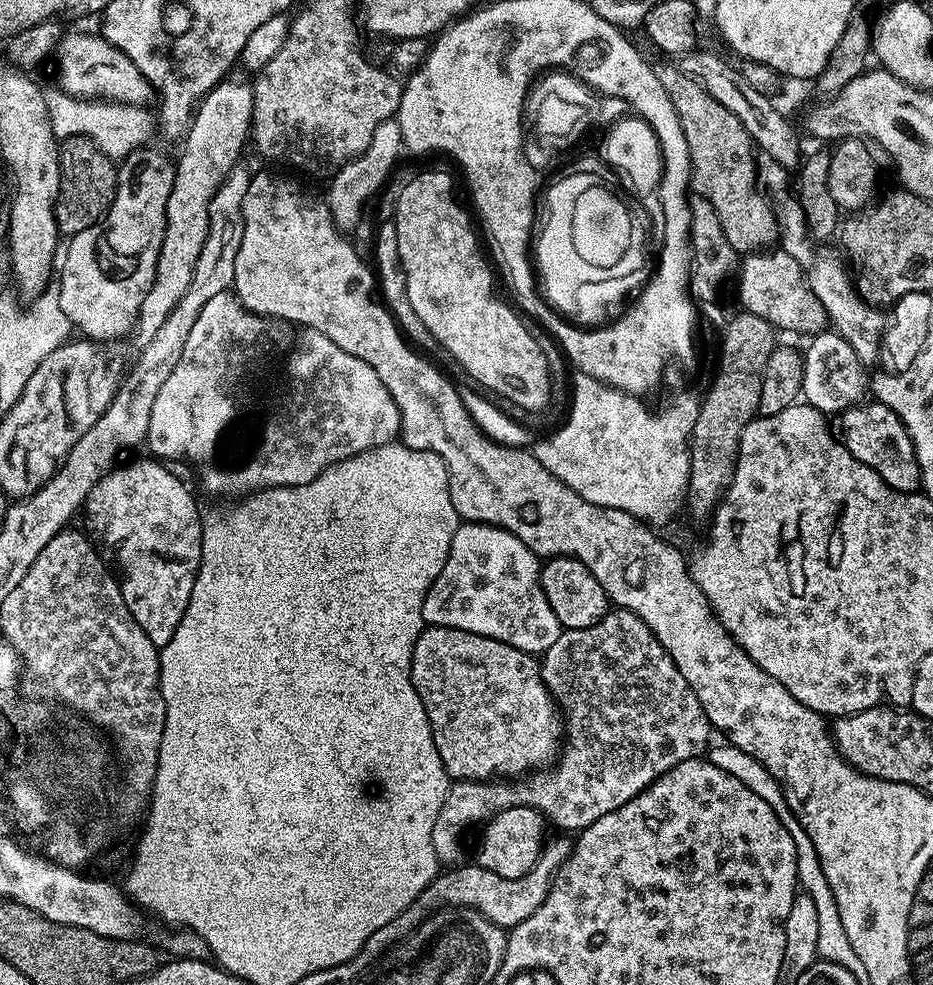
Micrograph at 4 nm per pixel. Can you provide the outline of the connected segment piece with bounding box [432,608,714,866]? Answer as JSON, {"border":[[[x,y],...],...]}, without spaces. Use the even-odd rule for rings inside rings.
{"border":[[[616,608],[604,613],[604,617],[597,624],[591,624],[588,628],[566,628],[560,633],[560,637],[555,644],[539,657],[540,676],[544,680],[544,686],[553,700],[556,701],[557,709],[562,713],[562,732],[566,739],[562,744],[562,751],[559,753],[558,759],[554,766],[547,770],[536,770],[527,778],[520,778],[513,782],[508,778],[493,778],[487,780],[458,780],[449,787],[442,808],[438,810],[438,818],[434,822],[434,830],[432,831],[432,845],[434,846],[434,854],[437,861],[443,862],[445,865],[452,866],[461,859],[460,855],[464,852],[464,844],[460,841],[460,835],[467,828],[483,825],[493,814],[506,810],[507,808],[534,808],[541,816],[552,820],[560,827],[560,830],[568,830],[564,828],[573,828],[579,830],[590,826],[594,822],[598,822],[598,818],[602,818],[602,814],[610,814],[630,801],[644,788],[652,784],[657,777],[661,776],[666,770],[673,768],[678,762],[683,760],[697,759],[709,747],[708,739],[714,736],[714,729],[709,724],[706,714],[702,710],[702,706],[698,702],[698,698],[694,694],[694,690],[686,682],[686,678],[682,678],[678,674],[678,670],[674,666],[674,662],[667,654],[662,654],[662,649],[658,638],[654,638],[654,634],[650,630],[650,626],[646,626],[646,622],[642,622],[642,618],[638,618],[632,612],[627,612],[625,608]]]}

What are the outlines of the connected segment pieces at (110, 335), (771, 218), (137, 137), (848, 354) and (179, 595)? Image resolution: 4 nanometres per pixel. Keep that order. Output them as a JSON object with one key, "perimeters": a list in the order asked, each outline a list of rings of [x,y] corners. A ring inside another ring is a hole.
{"perimeters":[[[[96,228],[80,230],[67,239],[68,246],[60,263],[60,284],[57,307],[60,307],[72,326],[81,328],[91,341],[116,340],[137,327],[140,308],[156,277],[156,252],[144,252],[144,260],[128,258],[130,252],[119,255],[102,240]]],[[[661,67],[659,73],[662,86],[680,119],[686,145],[689,146],[691,191],[706,197],[710,206],[714,206],[722,234],[737,253],[747,254],[771,245],[768,243],[778,236],[778,221],[773,205],[758,187],[754,145],[742,122],[738,122],[738,118],[734,118],[734,114],[730,114],[722,102],[710,98],[704,87],[693,76],[680,71],[679,67]]],[[[47,89],[48,117],[57,139],[68,136],[85,135],[96,141],[108,158],[114,162],[123,160],[129,152],[147,143],[146,138],[155,131],[156,122],[146,112],[145,107],[135,104],[122,104],[120,101],[106,101],[102,98],[83,98],[69,95],[63,89]]],[[[821,330],[811,337],[808,349],[803,349],[802,386],[803,399],[825,414],[839,414],[847,408],[854,408],[865,399],[870,380],[864,376],[865,361],[852,355],[850,342],[846,342],[835,330]],[[865,392],[865,396],[864,396]]],[[[156,458],[147,459],[105,471],[90,489],[82,505],[82,512],[88,515],[87,531],[91,539],[98,545],[103,559],[120,581],[120,593],[134,622],[142,626],[146,638],[163,646],[174,634],[186,610],[192,593],[192,583],[200,568],[202,511],[196,505],[191,490],[168,469],[171,467],[167,463]]]]}

